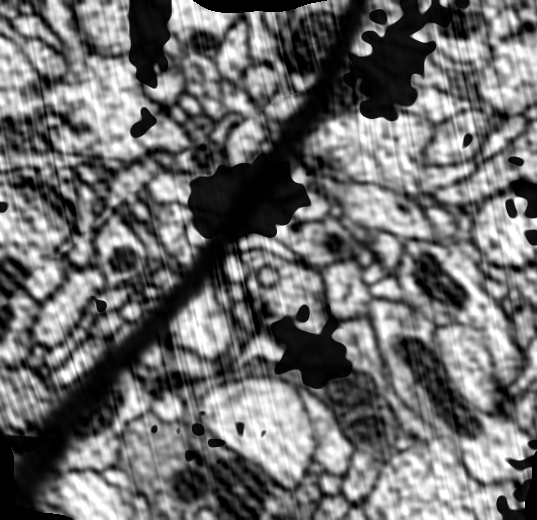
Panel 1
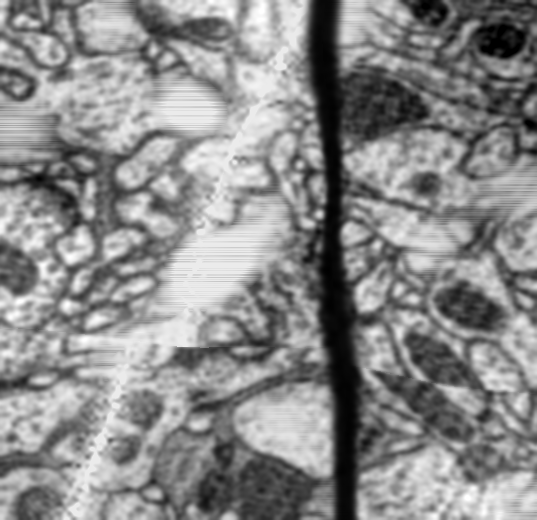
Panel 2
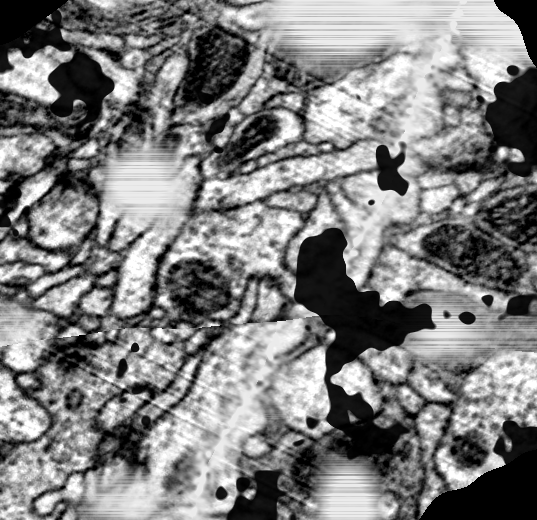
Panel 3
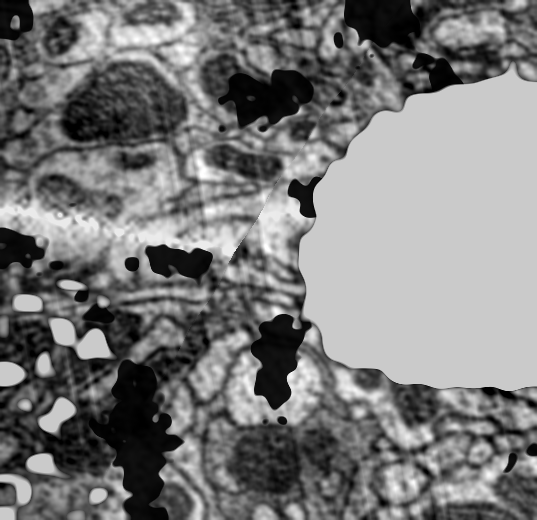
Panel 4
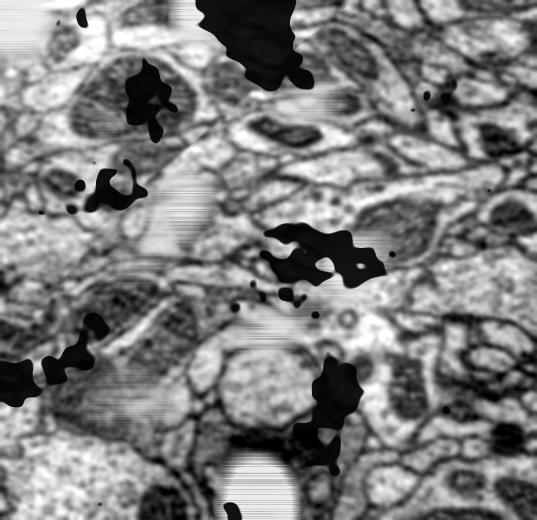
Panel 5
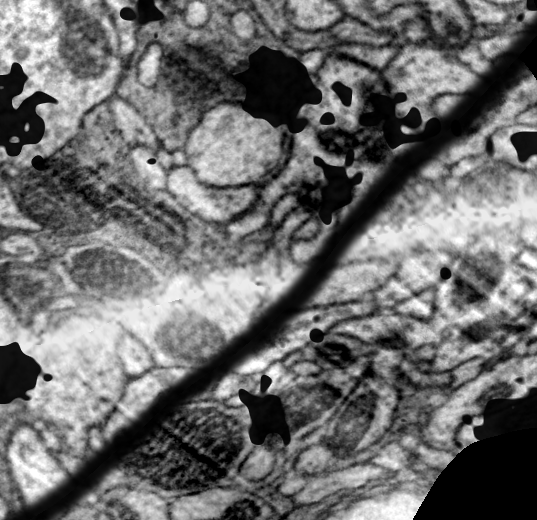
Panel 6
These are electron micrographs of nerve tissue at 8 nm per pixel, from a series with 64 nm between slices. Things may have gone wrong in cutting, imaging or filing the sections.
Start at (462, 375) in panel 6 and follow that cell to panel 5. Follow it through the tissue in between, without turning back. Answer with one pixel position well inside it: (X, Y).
(430, 50)

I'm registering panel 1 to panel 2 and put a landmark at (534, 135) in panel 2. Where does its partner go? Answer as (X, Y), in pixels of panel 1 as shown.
(502, 125)

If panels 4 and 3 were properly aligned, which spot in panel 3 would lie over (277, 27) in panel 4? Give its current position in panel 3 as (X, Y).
(153, 40)

